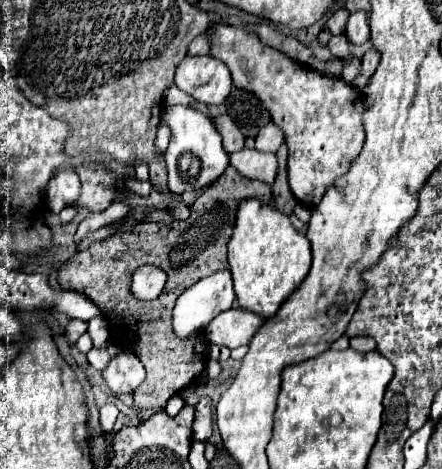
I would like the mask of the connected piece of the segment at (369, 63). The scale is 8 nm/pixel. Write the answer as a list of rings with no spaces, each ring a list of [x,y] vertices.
[[[370,48],[370,50],[364,52],[364,56],[362,56],[362,68],[360,68],[360,76],[354,80],[354,86],[356,86],[358,90],[362,90],[362,88],[370,82],[370,78],[372,78],[374,72],[376,72],[378,62],[380,62],[380,54],[378,54],[374,48]]]

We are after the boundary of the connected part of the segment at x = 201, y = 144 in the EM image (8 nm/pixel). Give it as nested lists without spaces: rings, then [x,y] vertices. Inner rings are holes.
[[[180,104],[166,106],[160,116],[160,124],[170,128],[170,144],[164,152],[164,158],[168,170],[168,188],[172,192],[182,194],[186,190],[200,190],[212,184],[226,170],[228,154],[222,148],[222,136],[206,114]]]

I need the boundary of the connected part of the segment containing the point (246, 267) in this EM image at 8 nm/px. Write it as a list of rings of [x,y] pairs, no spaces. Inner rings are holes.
[[[256,198],[238,204],[234,234],[228,242],[228,264],[238,304],[258,316],[270,318],[310,270],[310,242],[296,232],[290,218]]]

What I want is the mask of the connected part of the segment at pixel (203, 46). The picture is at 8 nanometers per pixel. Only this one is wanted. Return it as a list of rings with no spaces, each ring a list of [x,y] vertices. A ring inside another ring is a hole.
[[[198,36],[198,38],[194,38],[192,40],[192,44],[188,46],[188,52],[186,52],[186,56],[194,56],[194,54],[208,54],[208,50],[210,50],[210,40],[208,40],[208,36]]]

